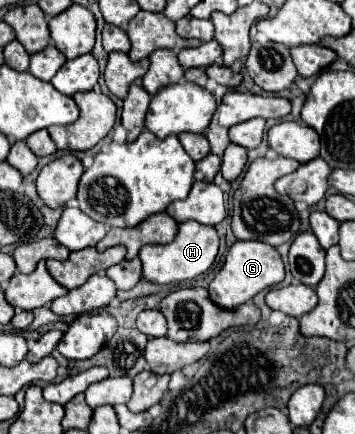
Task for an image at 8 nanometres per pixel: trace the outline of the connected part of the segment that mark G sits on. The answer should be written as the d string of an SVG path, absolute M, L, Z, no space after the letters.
M247 240L247 242L235 242L227 256L225 256L225 264L219 270L219 274L213 278L213 282L209 284L209 298L227 310L237 308L243 302L249 302L255 294L259 294L265 288L271 288L275 284L279 284L285 278L285 268L283 268L283 260L279 256L279 252L259 240Z

